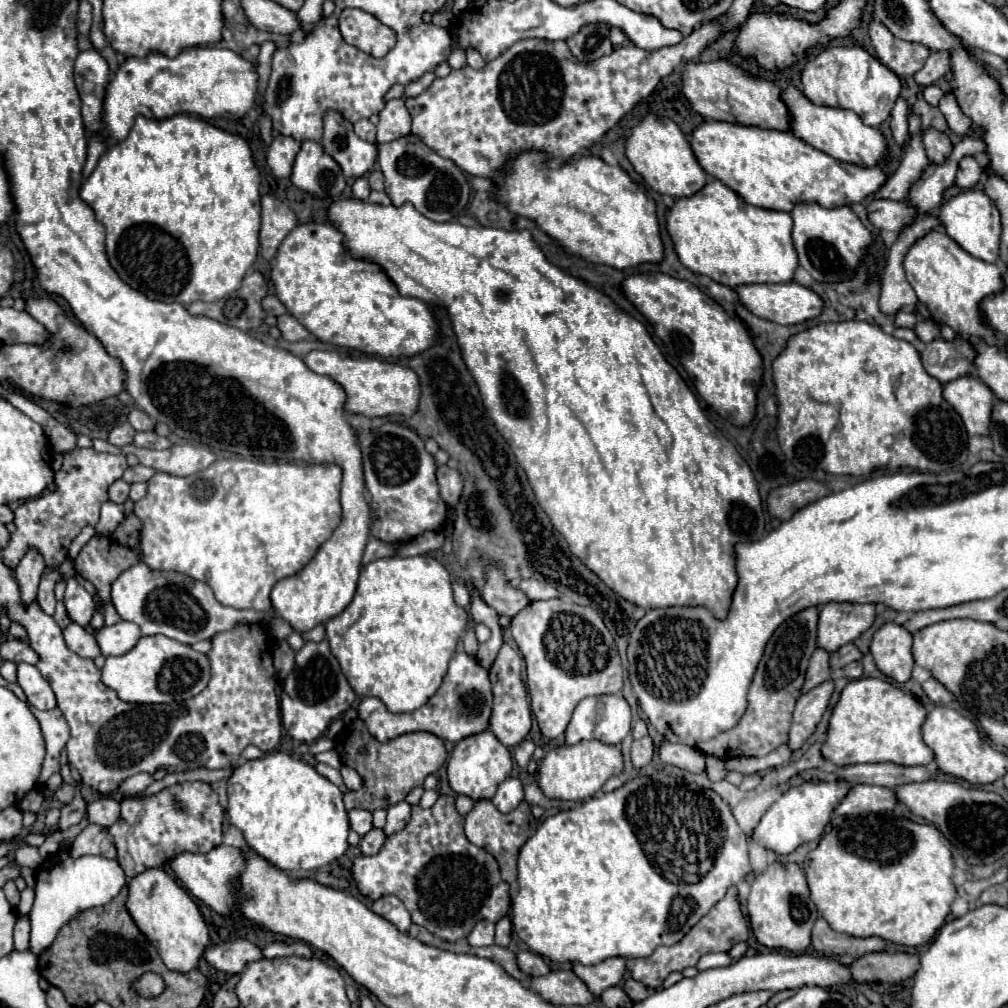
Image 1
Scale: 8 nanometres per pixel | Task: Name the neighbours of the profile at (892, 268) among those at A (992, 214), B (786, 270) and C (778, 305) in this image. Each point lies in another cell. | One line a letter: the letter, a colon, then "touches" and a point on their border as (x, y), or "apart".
A: touches (939, 221)
B: apart
C: apart

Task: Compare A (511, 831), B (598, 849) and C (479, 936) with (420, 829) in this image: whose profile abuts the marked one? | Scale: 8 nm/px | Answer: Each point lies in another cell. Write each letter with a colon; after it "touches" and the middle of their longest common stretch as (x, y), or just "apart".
A: touches (486, 852)
B: touches (510, 904)
C: touches (476, 923)

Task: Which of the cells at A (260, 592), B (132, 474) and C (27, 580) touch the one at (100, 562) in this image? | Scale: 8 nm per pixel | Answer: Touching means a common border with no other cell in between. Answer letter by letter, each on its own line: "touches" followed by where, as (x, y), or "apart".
A: touches (139, 533)
B: apart
C: apart

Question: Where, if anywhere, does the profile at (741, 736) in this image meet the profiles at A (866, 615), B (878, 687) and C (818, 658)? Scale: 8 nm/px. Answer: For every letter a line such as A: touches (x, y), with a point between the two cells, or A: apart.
A: touches (816, 626)
B: apart
C: touches (806, 670)

